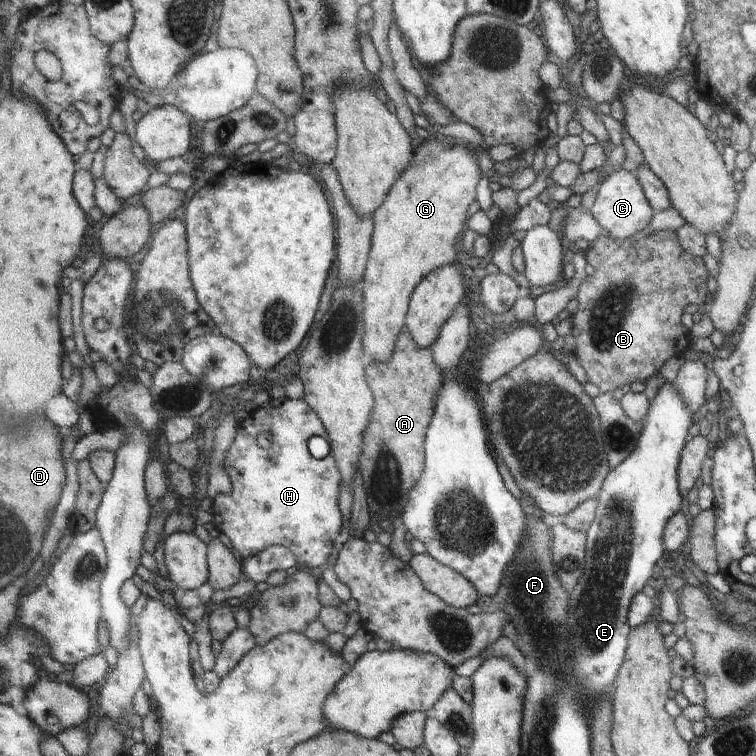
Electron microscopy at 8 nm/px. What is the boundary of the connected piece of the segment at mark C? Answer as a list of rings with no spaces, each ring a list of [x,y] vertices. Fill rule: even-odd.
[[[622,167],[614,169],[599,185],[597,197],[590,212],[608,235],[624,242],[630,241],[633,234],[646,227],[655,213],[640,180]]]

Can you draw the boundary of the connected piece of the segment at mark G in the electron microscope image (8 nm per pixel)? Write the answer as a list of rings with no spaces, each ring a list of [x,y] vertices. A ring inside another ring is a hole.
[[[428,137],[419,141],[410,166],[392,184],[382,206],[373,212],[376,242],[371,243],[370,261],[367,263],[368,276],[364,276],[364,296],[368,296],[368,354],[372,358],[390,358],[390,352],[394,351],[398,336],[404,329],[409,300],[416,285],[431,270],[452,265],[454,258],[457,258],[454,252],[456,236],[464,228],[466,208],[474,202],[476,186],[480,180],[478,152],[486,151],[489,154],[489,149],[485,142],[476,146],[462,137]]]

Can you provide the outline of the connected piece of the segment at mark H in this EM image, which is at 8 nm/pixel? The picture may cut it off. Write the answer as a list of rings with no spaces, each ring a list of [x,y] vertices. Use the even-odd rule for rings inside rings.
[[[272,398],[238,423],[236,438],[228,447],[223,462],[232,490],[212,499],[210,528],[228,536],[242,560],[272,545],[280,545],[295,554],[298,568],[320,568],[328,562],[342,524],[338,508],[340,472],[331,451],[320,460],[308,452],[306,442],[310,436],[329,440],[323,421],[304,398]],[[260,432],[272,434],[270,448],[258,446],[256,438]]]

